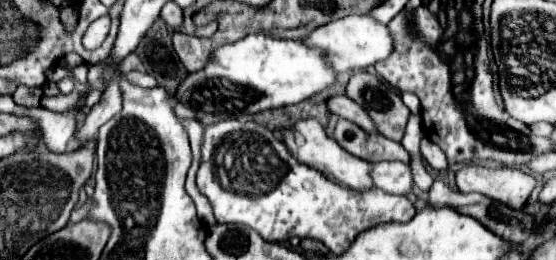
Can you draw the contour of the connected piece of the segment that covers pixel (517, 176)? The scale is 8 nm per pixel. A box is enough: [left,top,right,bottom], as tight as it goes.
[455,166,535,208]

